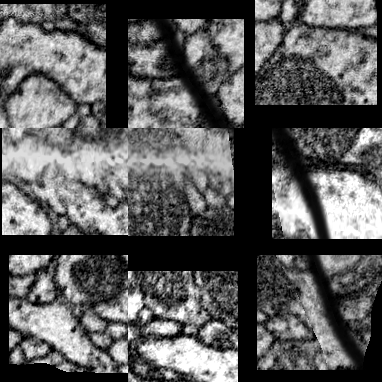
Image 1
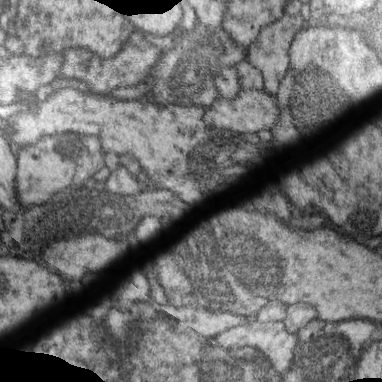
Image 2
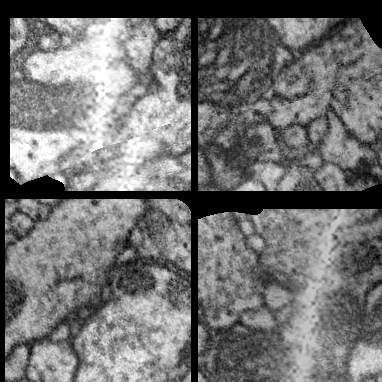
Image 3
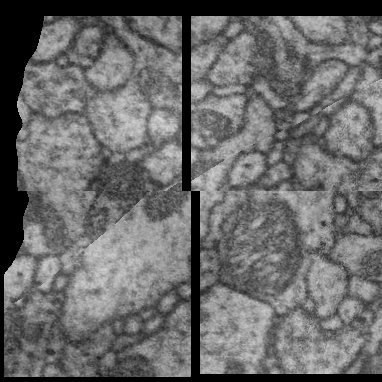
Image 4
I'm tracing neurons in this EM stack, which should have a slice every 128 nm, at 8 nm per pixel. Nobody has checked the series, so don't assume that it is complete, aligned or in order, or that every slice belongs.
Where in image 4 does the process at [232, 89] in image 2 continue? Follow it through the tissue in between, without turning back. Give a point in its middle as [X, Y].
[367, 290]

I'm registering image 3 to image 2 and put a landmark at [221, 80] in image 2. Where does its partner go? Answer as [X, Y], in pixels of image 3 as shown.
[277, 135]

